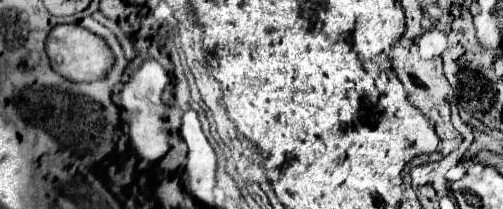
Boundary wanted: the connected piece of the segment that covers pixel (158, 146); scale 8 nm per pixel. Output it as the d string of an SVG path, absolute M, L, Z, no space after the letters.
M154 57L142 61L140 69L132 71L122 85L122 109L128 115L130 141L136 153L146 161L158 161L168 151L168 133L164 131L164 105L162 105L162 93L166 85L168 75Z

